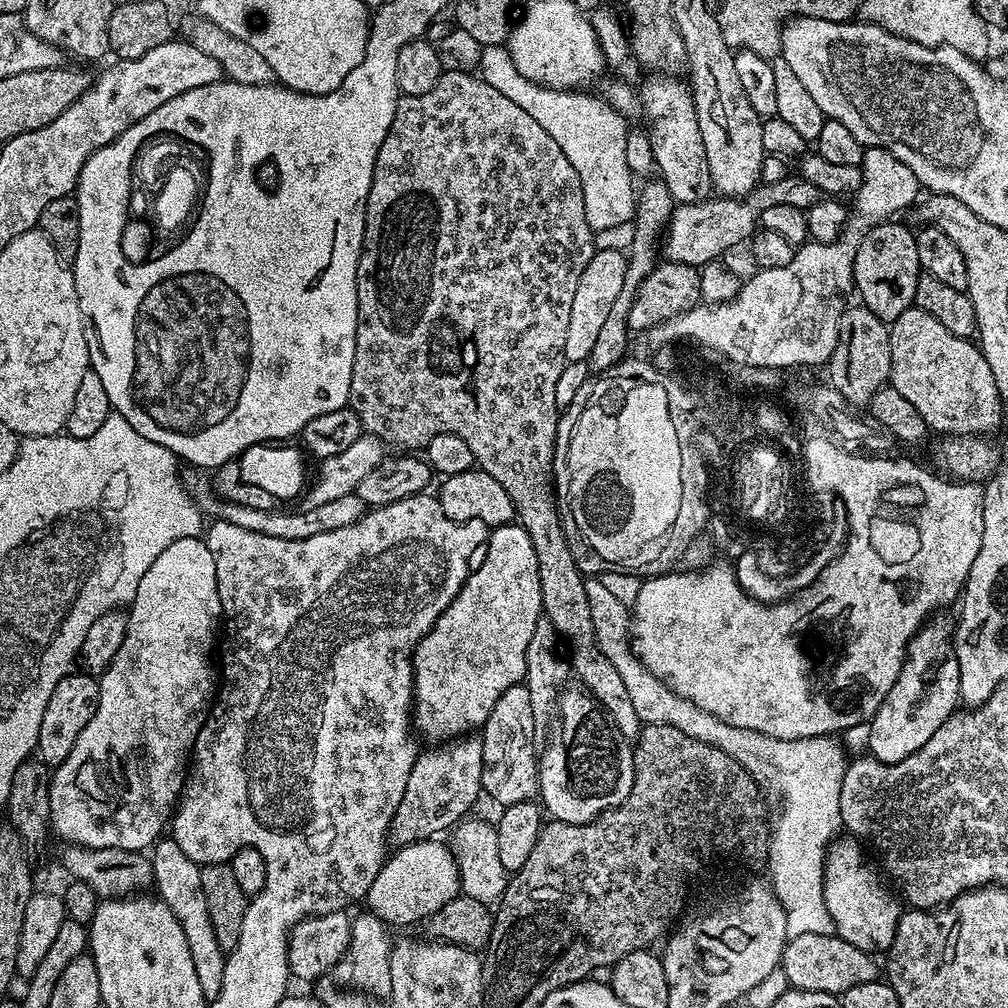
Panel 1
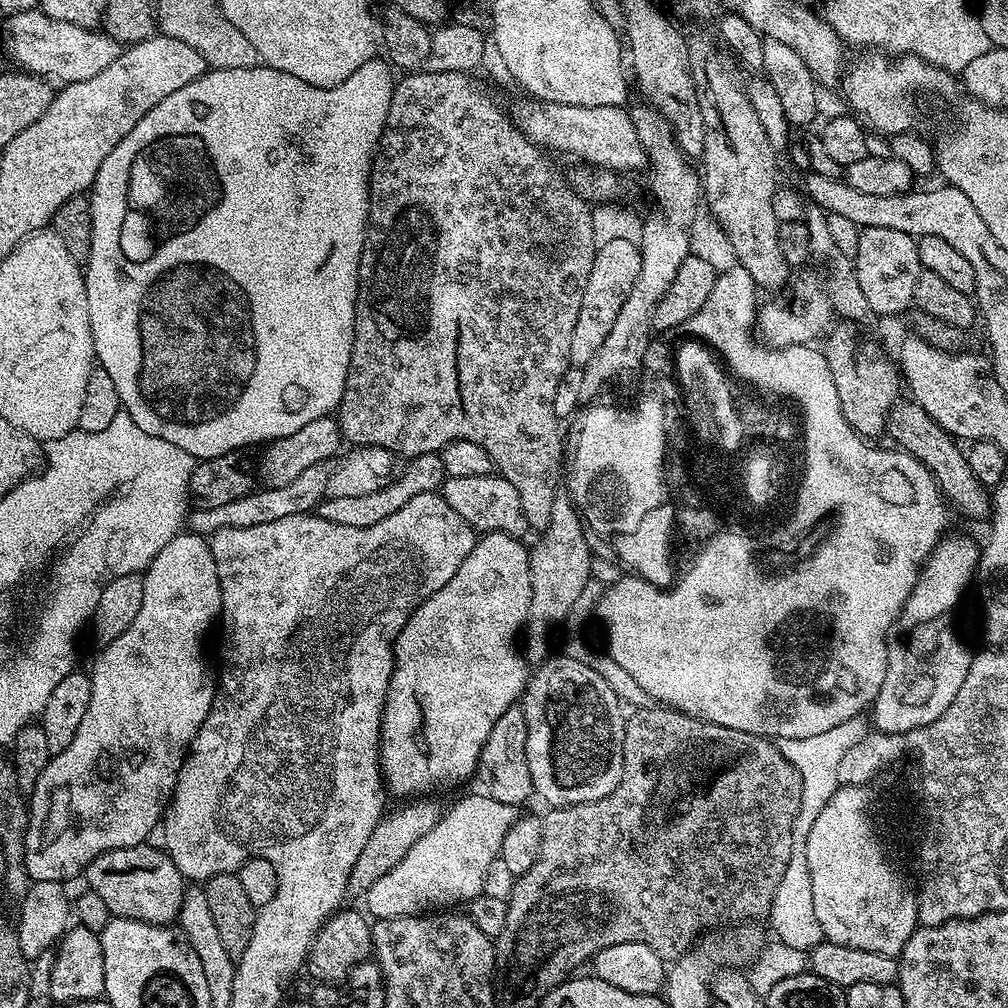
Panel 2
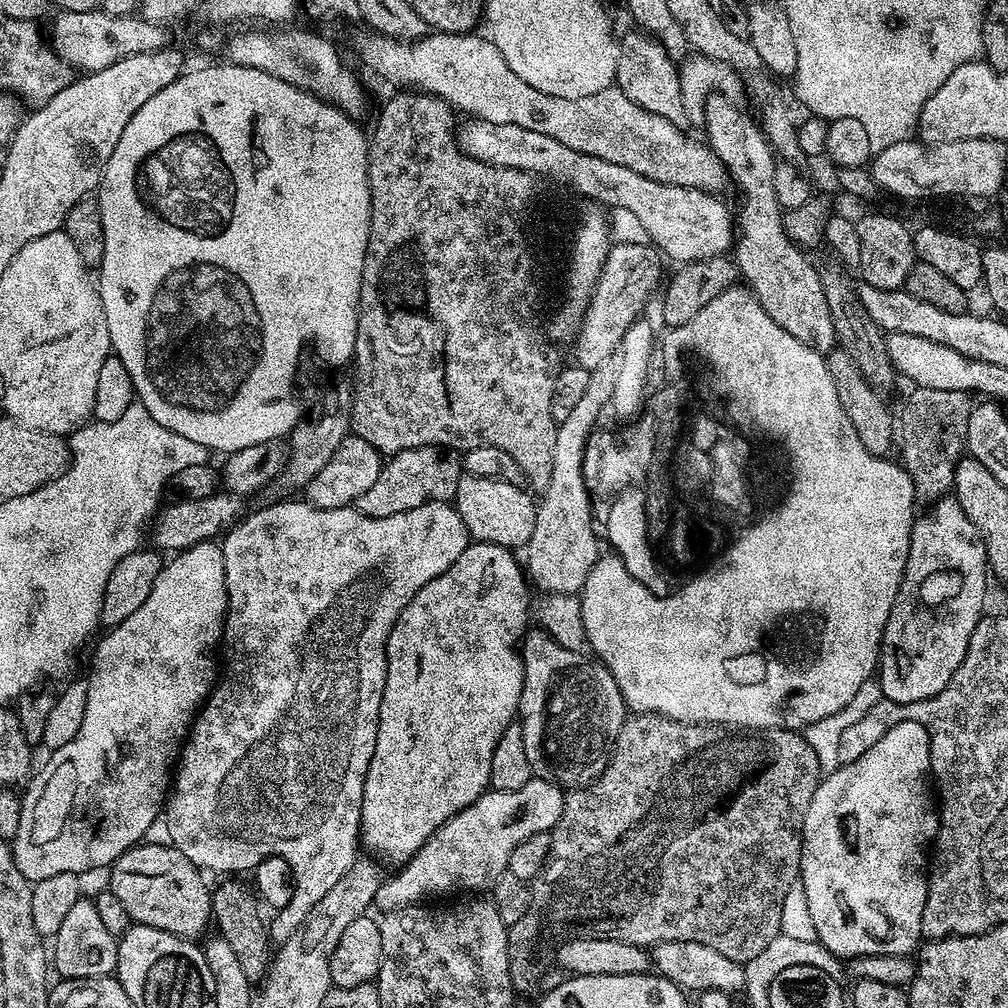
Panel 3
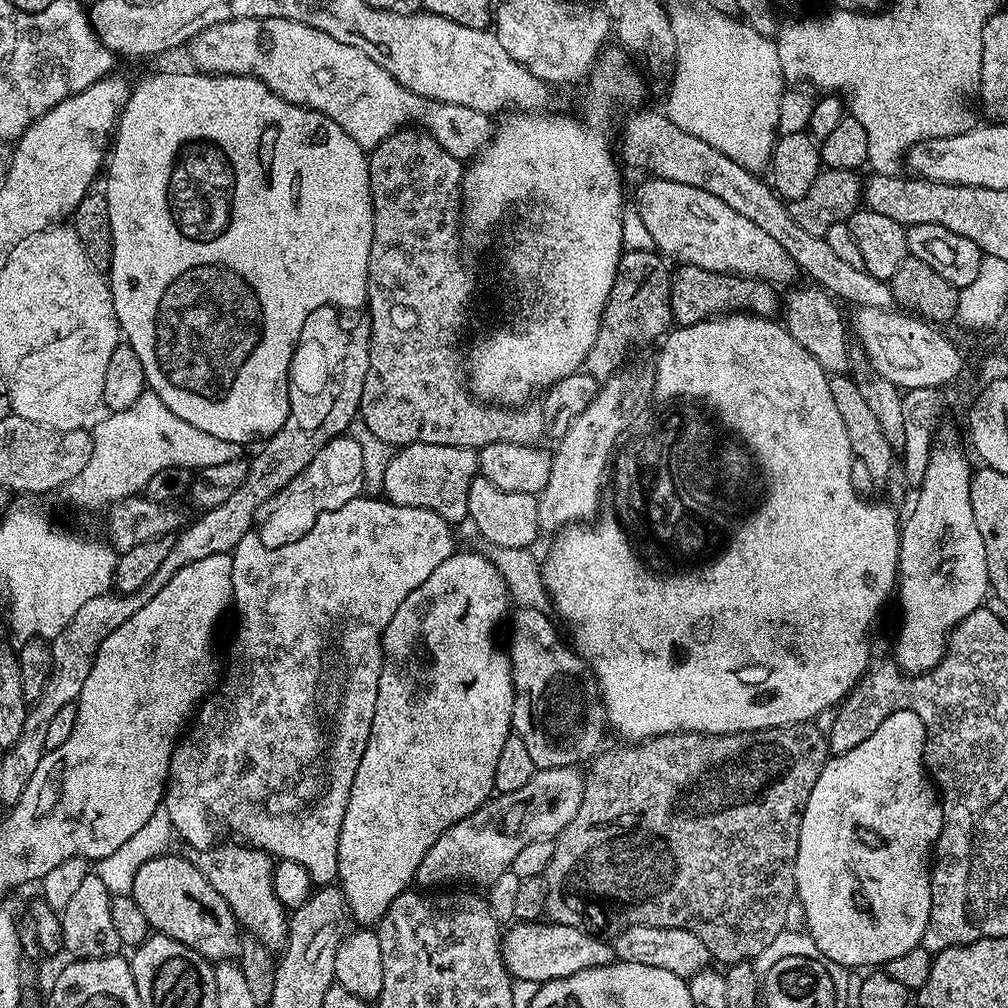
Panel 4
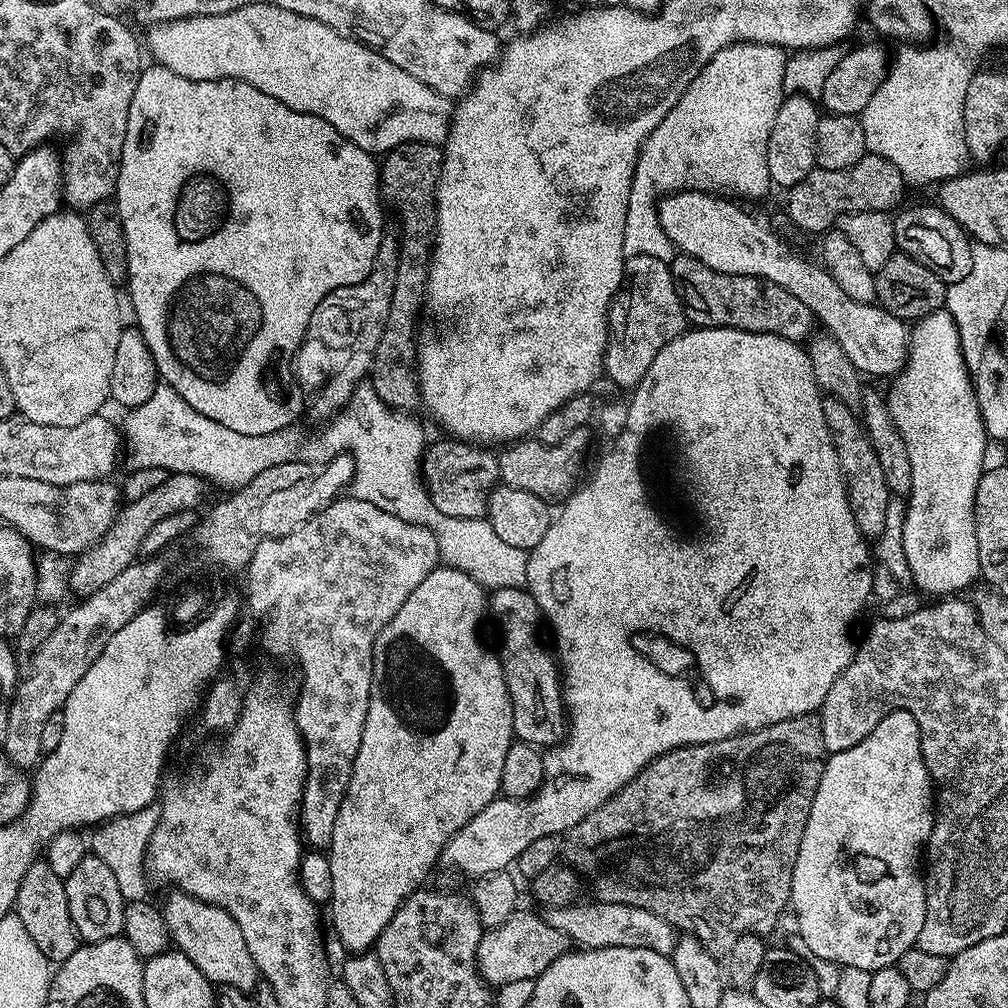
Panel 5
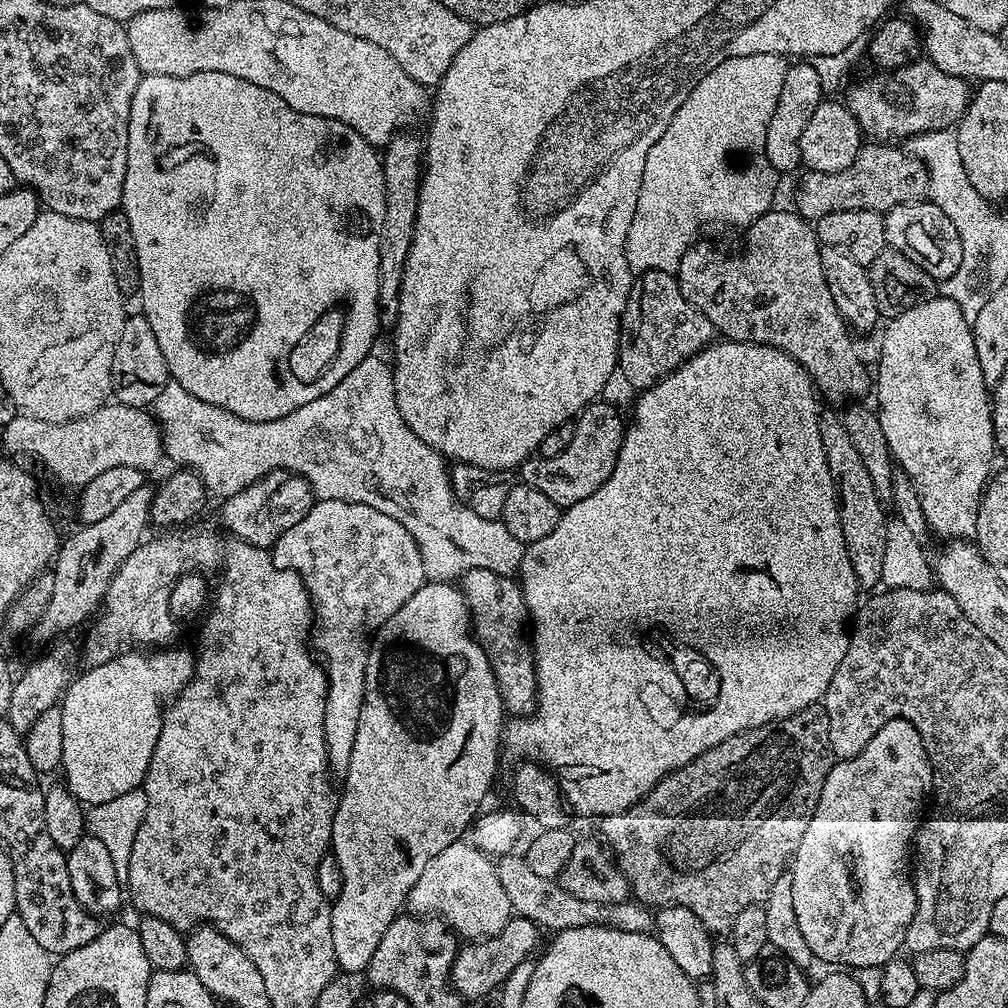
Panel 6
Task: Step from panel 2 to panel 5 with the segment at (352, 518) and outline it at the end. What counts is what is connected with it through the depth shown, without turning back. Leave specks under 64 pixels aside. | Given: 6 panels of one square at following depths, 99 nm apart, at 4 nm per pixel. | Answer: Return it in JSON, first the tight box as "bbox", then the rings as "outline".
{"bbox":[422,438,497,520],"outline":[[[443,438],[427,445],[422,461],[422,479],[430,502],[450,518],[482,520],[488,514],[488,496],[497,487],[497,453],[455,438]]]}

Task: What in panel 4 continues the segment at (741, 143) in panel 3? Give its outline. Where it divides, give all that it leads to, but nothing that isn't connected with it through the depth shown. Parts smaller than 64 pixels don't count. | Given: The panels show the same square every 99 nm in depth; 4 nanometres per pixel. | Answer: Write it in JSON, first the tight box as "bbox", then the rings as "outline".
{"bbox":[782,286,850,374],"outline":[[[792,286],[782,296],[782,323],[788,329],[788,333],[822,366],[822,370],[829,374],[844,374],[849,371],[848,351],[850,349],[850,332],[846,327],[846,318],[840,314],[840,307],[833,297],[829,296],[819,286],[807,286],[808,288],[796,288]]]}

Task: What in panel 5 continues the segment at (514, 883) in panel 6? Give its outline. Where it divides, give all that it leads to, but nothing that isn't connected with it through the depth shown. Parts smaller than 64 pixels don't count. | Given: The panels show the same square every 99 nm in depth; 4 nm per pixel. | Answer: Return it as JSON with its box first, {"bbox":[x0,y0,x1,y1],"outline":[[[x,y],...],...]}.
{"bbox":[542,904,678,953],"outline":[[[563,904],[561,908],[545,908],[542,915],[554,930],[564,936],[565,941],[574,943],[581,949],[613,948],[614,946],[630,946],[645,948],[655,952],[671,953],[678,939],[677,929],[670,922],[658,918],[658,914],[650,914],[650,910],[642,910],[636,906],[625,904]]]}

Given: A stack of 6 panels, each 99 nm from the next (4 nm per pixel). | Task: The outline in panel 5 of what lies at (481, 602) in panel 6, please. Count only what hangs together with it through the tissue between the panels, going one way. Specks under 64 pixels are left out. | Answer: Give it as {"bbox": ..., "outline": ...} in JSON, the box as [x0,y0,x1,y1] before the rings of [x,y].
{"bbox":[486,587,566,746],"outline":[[[523,587],[495,589],[487,597],[486,604],[504,639],[498,647],[498,655],[512,703],[515,739],[533,746],[559,745],[566,735],[562,672],[555,655],[540,645],[542,617],[538,602],[529,594],[527,587]]]}

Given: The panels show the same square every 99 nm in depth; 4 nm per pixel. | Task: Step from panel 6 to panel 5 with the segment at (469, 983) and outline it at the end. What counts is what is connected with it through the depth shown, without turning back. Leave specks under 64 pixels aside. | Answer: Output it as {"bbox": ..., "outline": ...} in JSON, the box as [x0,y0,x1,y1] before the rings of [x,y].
{"bbox":[476,910,566,986],"outline":[[[517,910],[506,922],[489,928],[478,942],[476,965],[485,984],[499,986],[506,982],[536,980],[559,956],[566,951],[564,936],[545,922],[543,915]]]}

